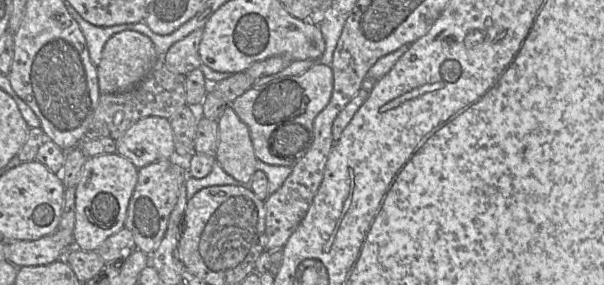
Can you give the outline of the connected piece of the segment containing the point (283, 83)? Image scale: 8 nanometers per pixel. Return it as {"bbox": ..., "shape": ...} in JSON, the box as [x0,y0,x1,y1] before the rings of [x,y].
{"bbox":[229,61,332,168],"shape":[[[315,61],[300,75],[276,78],[260,87],[251,86],[229,106],[247,125],[257,159],[292,168],[312,145],[314,120],[329,103],[332,91],[332,68]]]}

